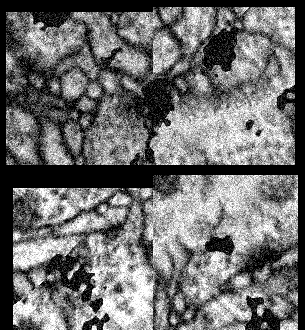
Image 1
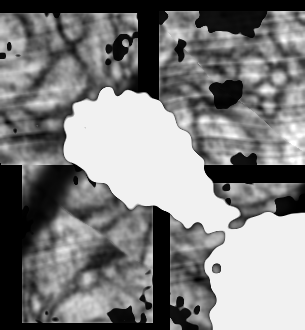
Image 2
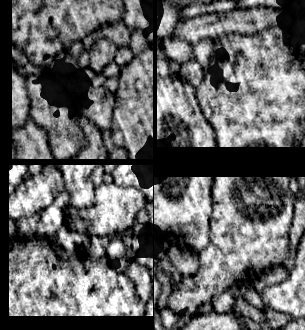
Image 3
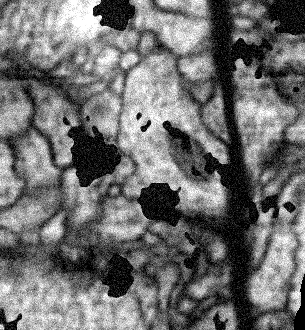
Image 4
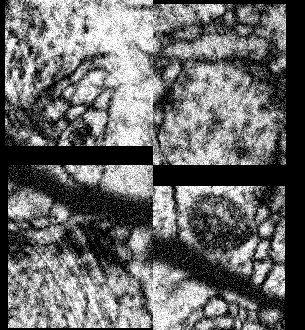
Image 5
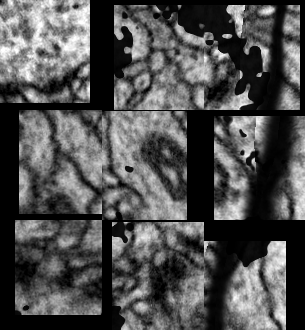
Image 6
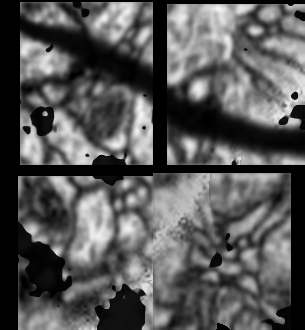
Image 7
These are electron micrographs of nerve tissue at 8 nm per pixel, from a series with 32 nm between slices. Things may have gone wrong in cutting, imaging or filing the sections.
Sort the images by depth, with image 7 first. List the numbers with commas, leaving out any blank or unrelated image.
7, 6, 5, 4, 3, 2, 1

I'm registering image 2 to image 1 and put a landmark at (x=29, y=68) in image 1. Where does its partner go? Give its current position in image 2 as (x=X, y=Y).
(x=202, y=47)

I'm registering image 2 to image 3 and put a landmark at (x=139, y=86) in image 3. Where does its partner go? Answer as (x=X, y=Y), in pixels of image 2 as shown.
(x=300, y=110)

